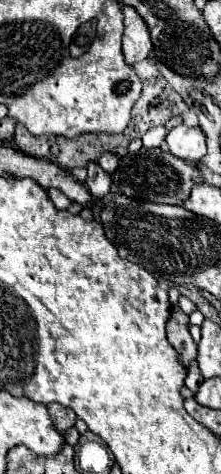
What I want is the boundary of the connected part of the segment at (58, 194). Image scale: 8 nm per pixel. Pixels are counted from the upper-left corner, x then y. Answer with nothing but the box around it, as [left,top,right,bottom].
[47,188,71,210]

